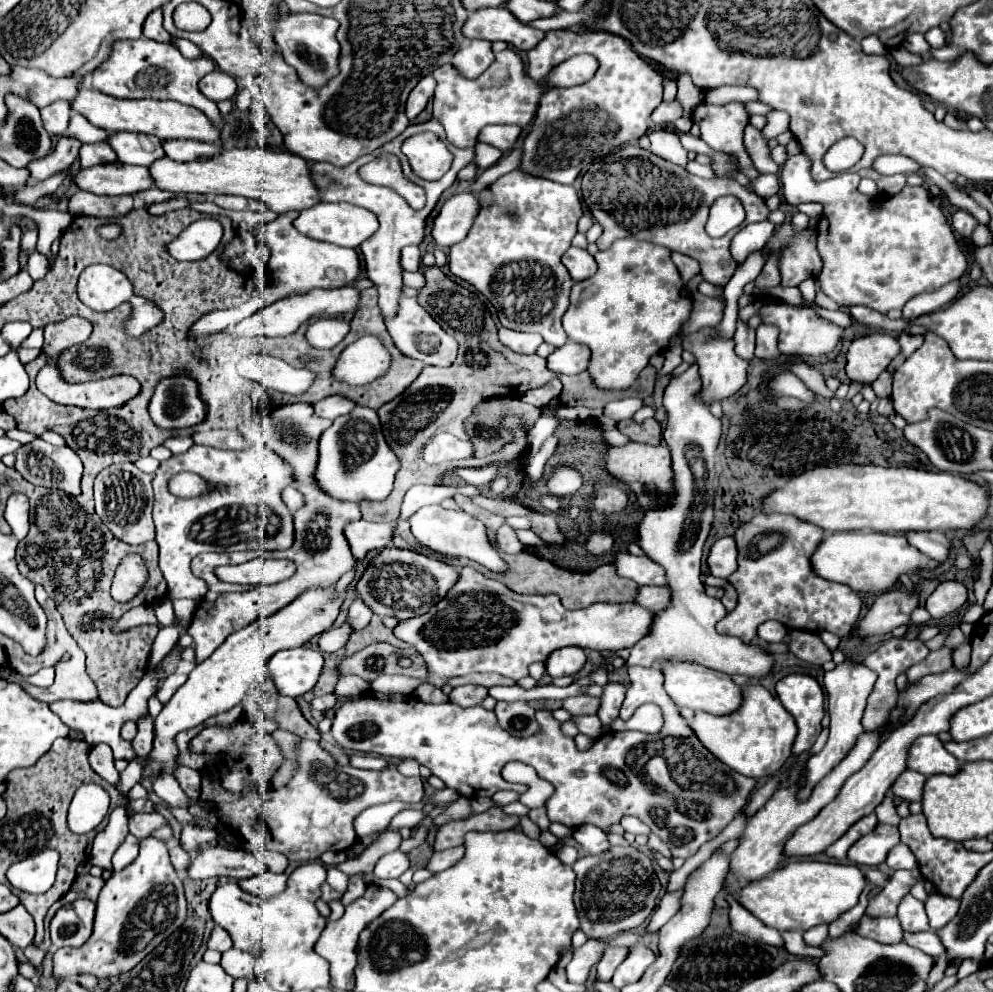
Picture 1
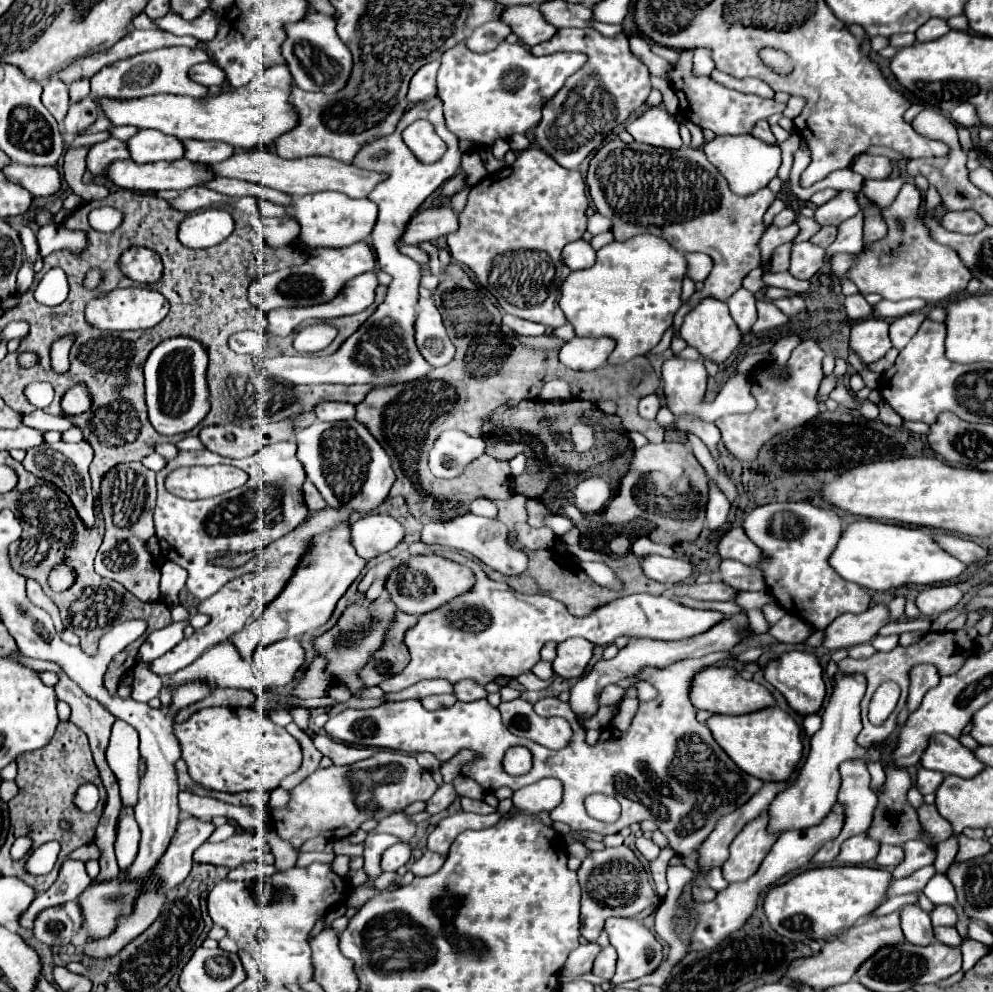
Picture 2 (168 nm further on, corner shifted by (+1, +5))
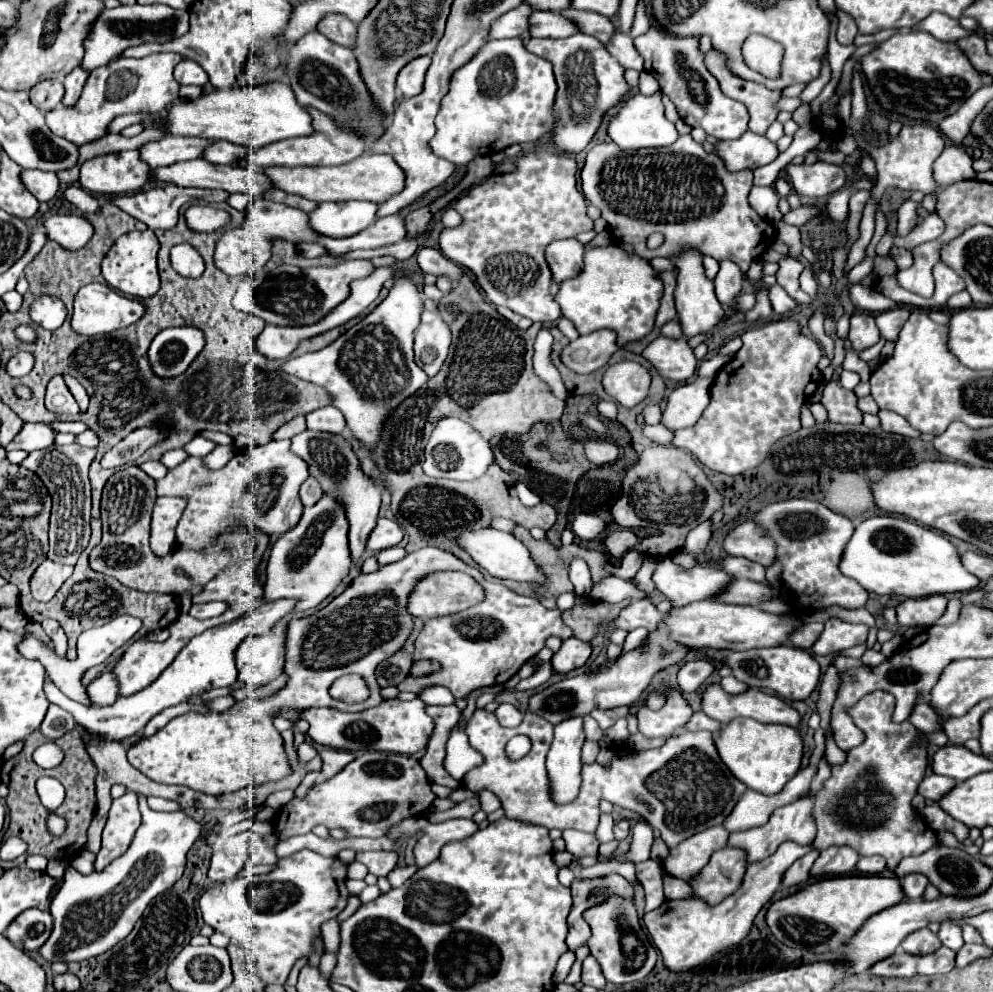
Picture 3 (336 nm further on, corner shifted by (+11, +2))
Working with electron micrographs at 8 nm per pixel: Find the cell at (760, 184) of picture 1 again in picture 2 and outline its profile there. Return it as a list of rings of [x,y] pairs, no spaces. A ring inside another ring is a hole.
[[[750,135],[714,137],[708,145],[704,145],[704,153],[708,161],[726,177],[730,189],[738,195],[750,195],[766,187],[776,177],[778,167],[780,167],[780,147],[766,145],[764,141]]]

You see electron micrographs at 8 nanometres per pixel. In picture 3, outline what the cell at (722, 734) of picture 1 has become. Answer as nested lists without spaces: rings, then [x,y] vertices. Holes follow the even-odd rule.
[[[736,718],[726,724],[716,738],[716,748],[730,772],[748,788],[762,794],[776,794],[796,776],[802,764],[802,738],[798,730],[780,724],[762,724],[752,718]]]

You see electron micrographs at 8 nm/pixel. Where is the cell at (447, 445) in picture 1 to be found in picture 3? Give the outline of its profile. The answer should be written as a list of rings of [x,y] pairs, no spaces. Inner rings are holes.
[[[442,418],[436,422],[432,436],[424,450],[424,472],[434,478],[452,478],[452,480],[476,480],[488,466],[494,464],[490,442],[484,440],[474,428],[458,418]]]

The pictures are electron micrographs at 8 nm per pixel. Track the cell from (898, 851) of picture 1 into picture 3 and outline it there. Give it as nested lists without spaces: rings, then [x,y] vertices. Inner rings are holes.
[[[866,856],[858,860],[856,870],[862,874],[882,874],[886,870],[886,860],[882,856]]]

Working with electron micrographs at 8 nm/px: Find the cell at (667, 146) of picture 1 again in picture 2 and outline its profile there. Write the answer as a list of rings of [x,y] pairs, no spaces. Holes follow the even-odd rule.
[[[650,107],[646,113],[626,125],[626,131],[640,143],[664,149],[680,149],[682,139],[678,123],[662,107]]]

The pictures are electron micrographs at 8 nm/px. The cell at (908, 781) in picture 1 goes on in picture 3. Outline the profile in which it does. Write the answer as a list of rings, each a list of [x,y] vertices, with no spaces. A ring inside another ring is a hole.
[[[928,774],[928,776],[922,780],[922,784],[920,784],[920,788],[918,788],[918,794],[922,794],[922,796],[928,798],[928,800],[938,802],[938,800],[944,798],[954,786],[956,786],[956,780],[952,780],[952,778],[938,776],[938,774]]]

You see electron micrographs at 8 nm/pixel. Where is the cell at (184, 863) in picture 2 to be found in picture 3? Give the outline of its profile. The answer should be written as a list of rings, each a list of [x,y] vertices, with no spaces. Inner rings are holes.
[[[138,794],[138,804],[142,824],[124,856],[116,858],[104,872],[92,872],[88,876],[76,872],[72,866],[66,866],[64,884],[50,906],[54,928],[50,938],[38,950],[44,960],[82,962],[92,956],[100,956],[124,940],[132,932],[148,902],[168,890],[184,874],[186,852],[206,826],[194,822],[184,812],[150,810],[144,794]]]

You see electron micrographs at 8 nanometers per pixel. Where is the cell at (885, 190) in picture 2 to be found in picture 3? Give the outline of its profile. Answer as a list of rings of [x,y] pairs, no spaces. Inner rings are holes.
[[[932,212],[932,216],[926,216],[922,224],[918,224],[916,228],[912,228],[912,234],[908,234],[906,238],[894,238],[894,244],[896,246],[902,246],[902,248],[916,248],[928,240],[934,240],[940,236],[940,232],[944,232],[944,222],[940,220],[940,216],[936,216],[936,212]]]

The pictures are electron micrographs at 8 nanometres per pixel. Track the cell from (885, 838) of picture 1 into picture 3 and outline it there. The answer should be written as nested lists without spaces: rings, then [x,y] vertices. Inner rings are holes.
[[[832,846],[820,852],[810,874],[812,876],[844,876],[856,868],[858,852],[848,846]]]

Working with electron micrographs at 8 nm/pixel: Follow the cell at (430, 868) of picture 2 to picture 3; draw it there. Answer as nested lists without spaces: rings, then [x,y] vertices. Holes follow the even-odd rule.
[[[404,866],[404,868],[394,868],[386,878],[388,878],[388,882],[390,882],[390,886],[392,888],[398,888],[398,886],[402,886],[414,872],[416,872],[418,868],[416,866]]]

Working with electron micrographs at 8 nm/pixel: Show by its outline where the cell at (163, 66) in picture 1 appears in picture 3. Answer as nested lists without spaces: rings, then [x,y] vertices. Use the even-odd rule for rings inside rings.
[[[160,52],[150,54],[144,58],[116,58],[108,64],[94,68],[84,84],[82,96],[74,106],[60,106],[52,112],[46,112],[46,124],[48,128],[82,146],[88,142],[94,142],[108,134],[108,124],[120,116],[130,112],[162,112],[168,104],[178,100],[178,84],[172,76],[174,66],[182,60],[180,54],[174,52]]]

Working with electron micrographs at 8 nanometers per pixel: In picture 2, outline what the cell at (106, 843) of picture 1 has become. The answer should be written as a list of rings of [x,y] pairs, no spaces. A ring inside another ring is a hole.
[[[138,663],[134,667],[134,691],[132,691],[132,699],[134,701],[142,701],[142,703],[148,703],[152,697],[156,697],[160,693],[160,687],[162,687],[162,679],[154,673],[150,673],[150,663]]]

